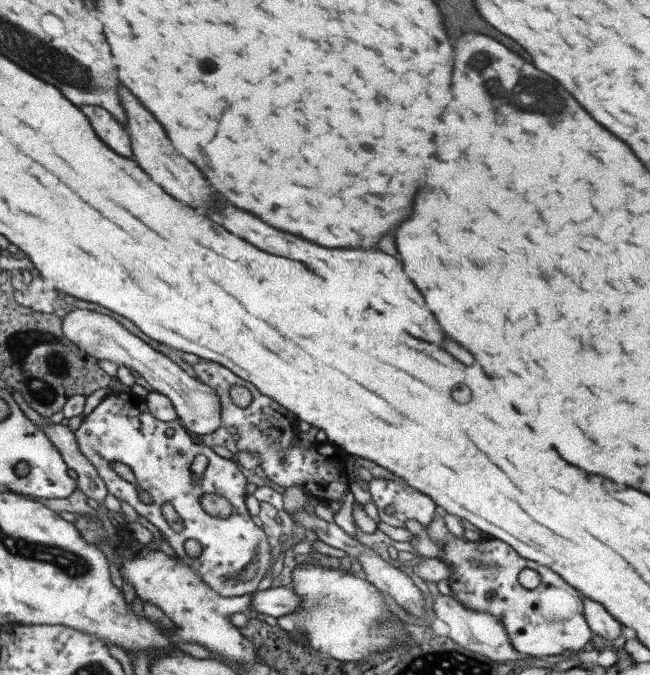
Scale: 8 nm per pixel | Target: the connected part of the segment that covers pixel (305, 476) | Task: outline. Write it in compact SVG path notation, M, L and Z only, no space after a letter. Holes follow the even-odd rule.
M199 360L191 368L195 372L197 382L209 386L211 390L215 390L219 394L219 398L221 398L221 424L235 426L235 430L237 430L235 448L257 452L259 454L257 456L259 468L273 484L277 484L285 490L289 486L297 486L309 498L315 498L319 502L323 502L323 500L333 502L333 500L345 498L345 494L349 492L349 480L347 480L347 472L345 472L347 454L343 452L343 448L333 446L329 442L317 444L317 442L311 442L311 438L303 440L299 434L297 418L293 412L289 412L287 408L277 404L273 398L255 390L249 382L235 376L229 368L223 368L221 364L207 362L207 360ZM231 386L243 386L249 390L251 402L247 408L237 408L231 404L229 392L227 392Z

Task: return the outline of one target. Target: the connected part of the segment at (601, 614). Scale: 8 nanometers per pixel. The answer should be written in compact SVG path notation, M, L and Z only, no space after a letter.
M583 596L583 620L589 628L591 634L607 640L607 642L613 642L621 636L621 624L617 620L613 620L601 604L589 600Z

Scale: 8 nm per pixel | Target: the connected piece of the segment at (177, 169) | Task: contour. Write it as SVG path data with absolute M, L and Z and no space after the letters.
M123 86L117 88L117 96L119 96L119 104L123 106L125 116L127 116L125 130L129 134L129 144L133 148L133 160L139 164L139 168L155 184L159 184L167 194L175 196L177 200L185 202L187 206L191 206L191 208L205 208L205 210L209 208L211 212L217 212L215 202L213 202L215 194L209 194L213 190L205 184L205 178L201 176L201 172L191 162L187 162L183 156L179 156L173 150L173 146L169 144L163 128L155 122L155 118Z

